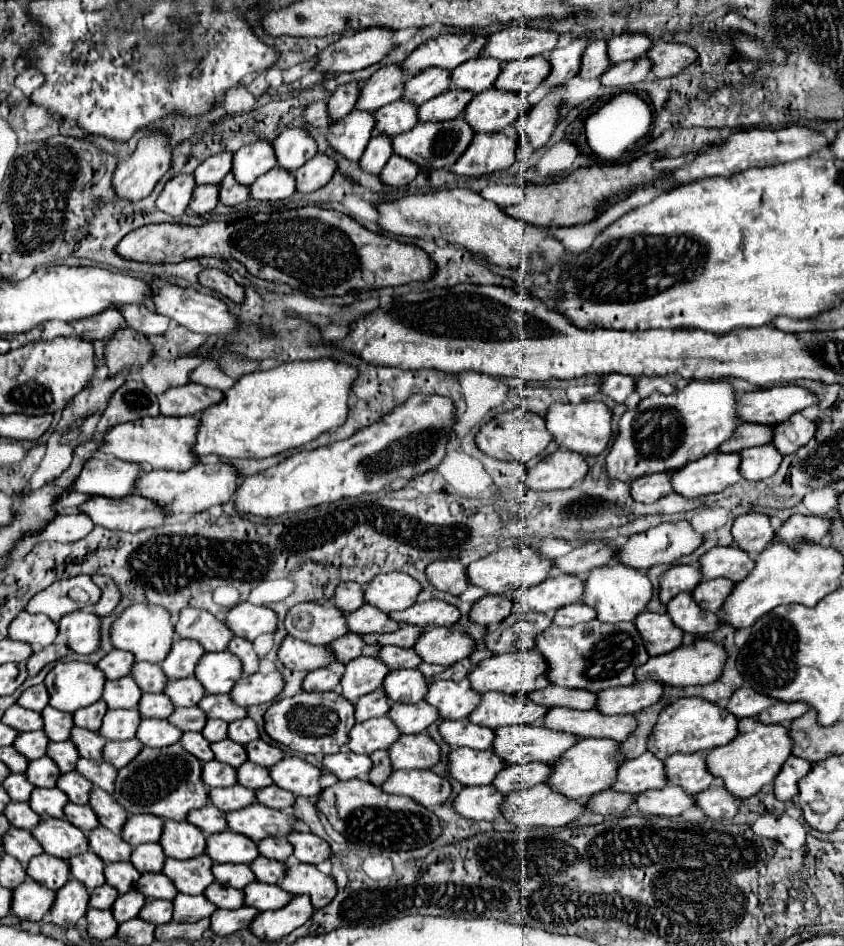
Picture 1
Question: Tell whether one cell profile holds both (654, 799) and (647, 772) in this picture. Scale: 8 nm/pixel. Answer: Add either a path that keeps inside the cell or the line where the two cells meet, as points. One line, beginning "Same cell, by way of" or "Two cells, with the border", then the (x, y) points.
Two cells, with the border (634, 795), (641, 794), (641, 792), (646, 792), (652, 789), (663, 788), (663, 786), (666, 786), (668, 783)

